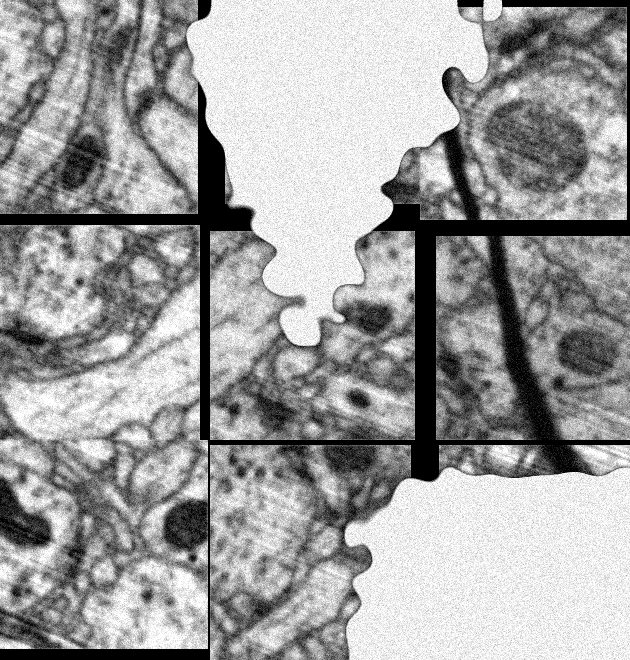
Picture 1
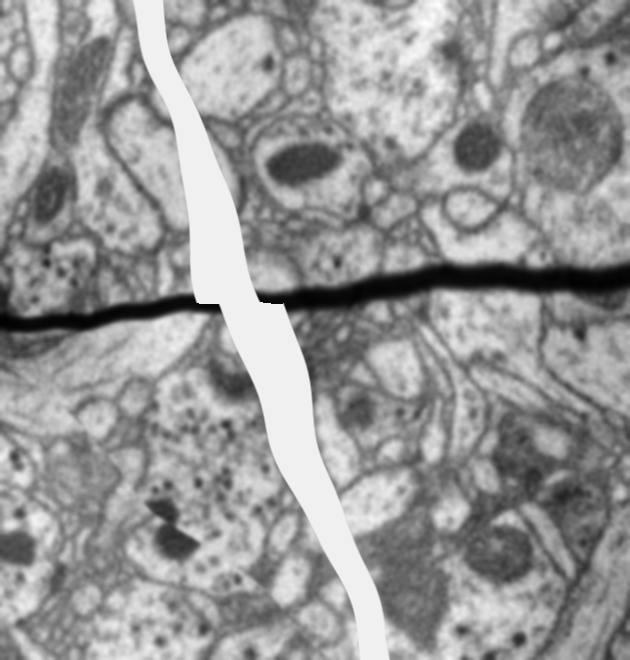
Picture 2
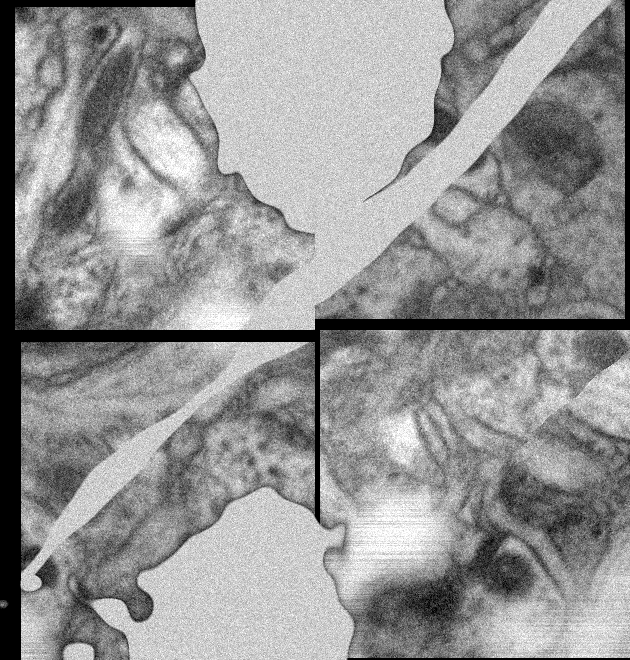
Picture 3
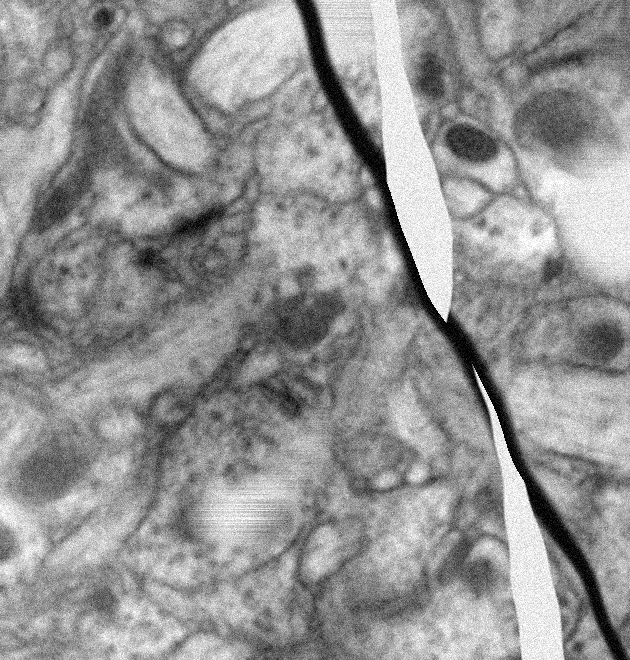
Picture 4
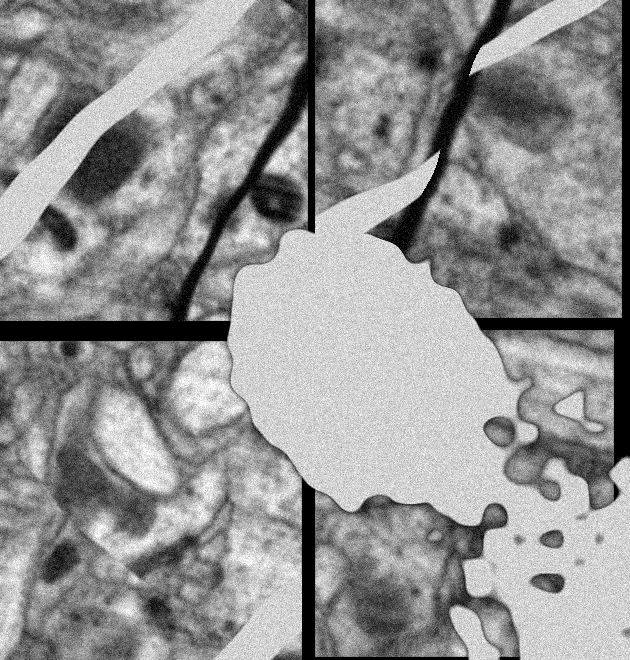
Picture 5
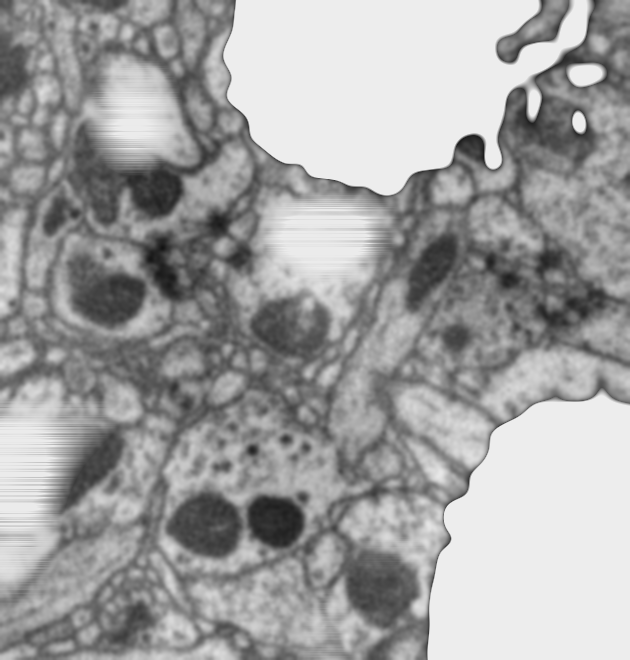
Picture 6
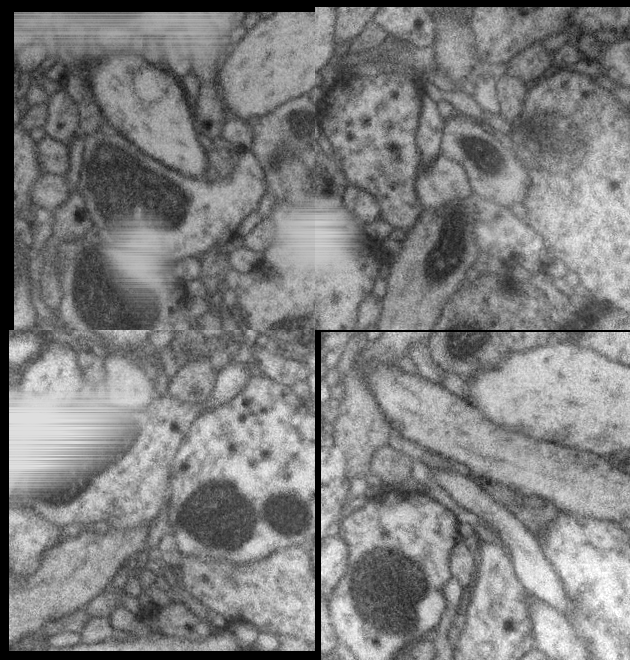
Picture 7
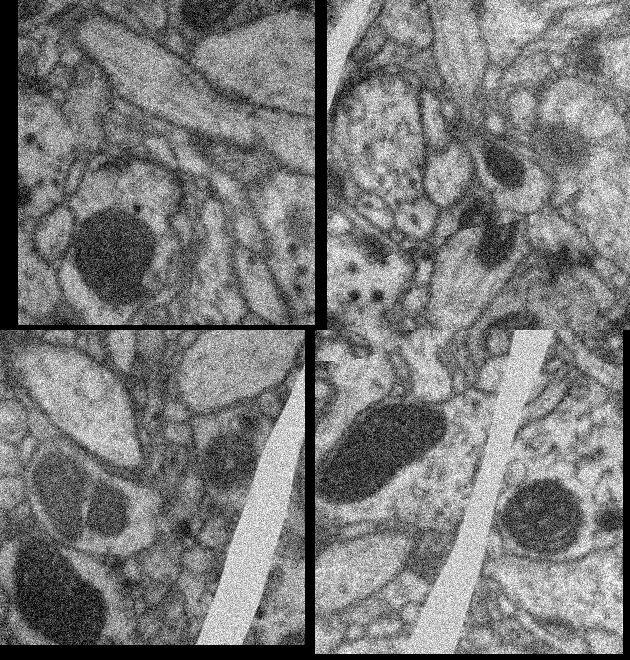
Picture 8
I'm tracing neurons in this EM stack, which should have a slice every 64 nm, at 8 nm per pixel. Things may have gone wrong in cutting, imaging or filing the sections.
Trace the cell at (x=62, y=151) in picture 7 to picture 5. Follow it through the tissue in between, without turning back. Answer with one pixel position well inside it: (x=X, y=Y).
(x=26, y=493)

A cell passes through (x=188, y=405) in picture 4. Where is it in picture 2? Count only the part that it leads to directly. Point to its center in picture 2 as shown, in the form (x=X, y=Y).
(x=135, y=398)

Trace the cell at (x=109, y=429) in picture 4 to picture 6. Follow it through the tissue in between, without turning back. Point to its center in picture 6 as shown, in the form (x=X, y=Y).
(x=121, y=400)

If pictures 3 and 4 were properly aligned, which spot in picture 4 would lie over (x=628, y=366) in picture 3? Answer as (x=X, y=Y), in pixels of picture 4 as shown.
(x=586, y=382)

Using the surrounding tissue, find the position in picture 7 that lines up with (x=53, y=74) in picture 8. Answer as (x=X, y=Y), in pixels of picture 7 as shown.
(x=325, y=409)

